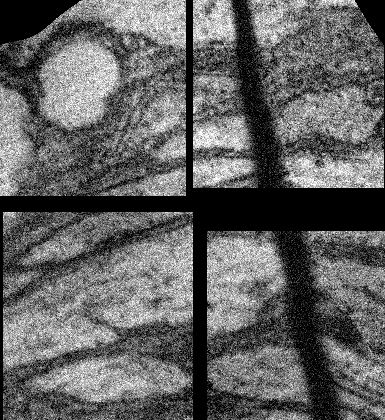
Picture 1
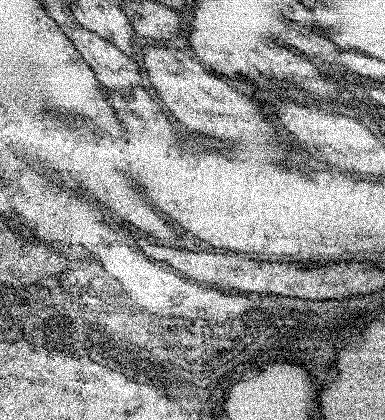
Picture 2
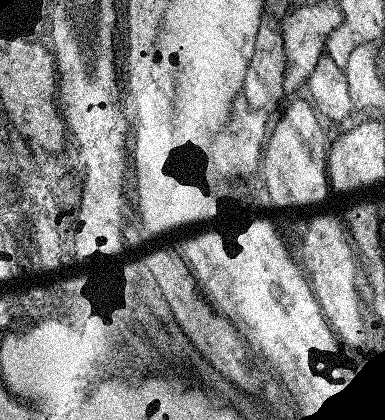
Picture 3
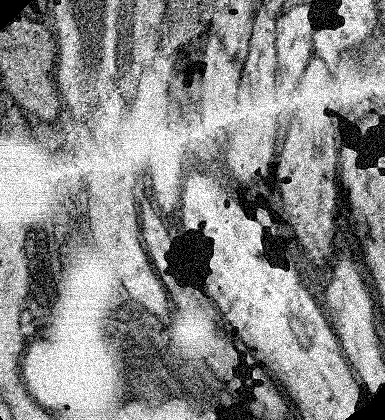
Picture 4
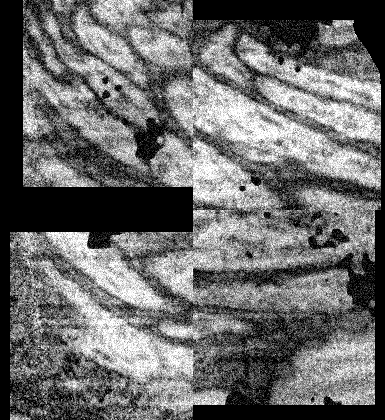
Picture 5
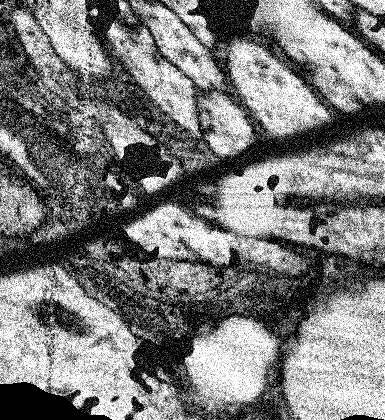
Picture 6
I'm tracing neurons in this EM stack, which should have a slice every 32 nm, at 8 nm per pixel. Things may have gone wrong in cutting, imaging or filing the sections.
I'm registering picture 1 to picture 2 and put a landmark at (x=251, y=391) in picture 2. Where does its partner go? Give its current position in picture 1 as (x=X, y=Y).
(x=102, y=85)

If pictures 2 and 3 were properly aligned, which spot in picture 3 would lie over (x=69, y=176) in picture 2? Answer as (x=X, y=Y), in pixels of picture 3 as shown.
(x=133, y=105)

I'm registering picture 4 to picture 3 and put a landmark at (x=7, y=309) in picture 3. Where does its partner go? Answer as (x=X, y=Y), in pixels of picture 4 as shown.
(x=36, y=319)

